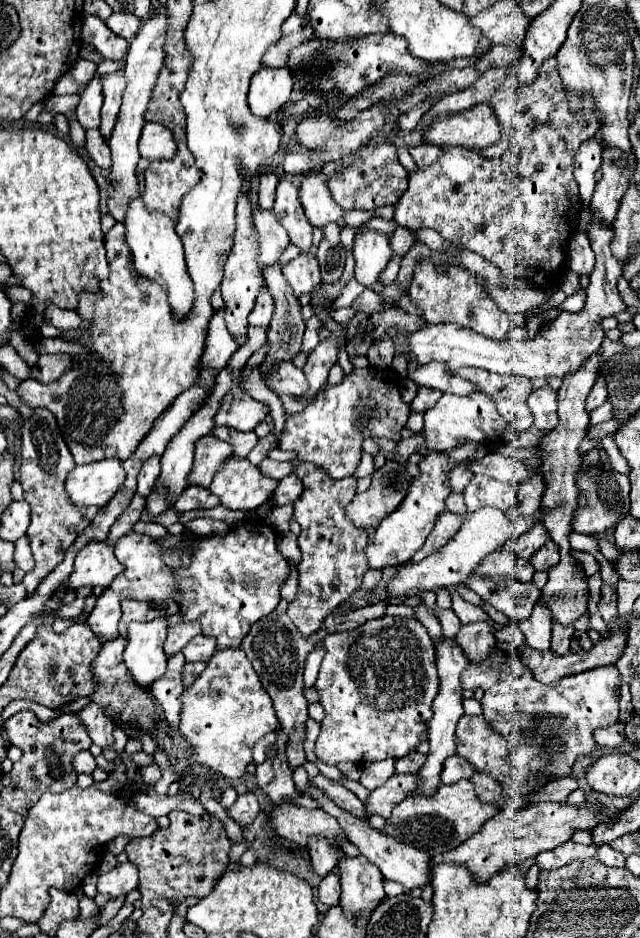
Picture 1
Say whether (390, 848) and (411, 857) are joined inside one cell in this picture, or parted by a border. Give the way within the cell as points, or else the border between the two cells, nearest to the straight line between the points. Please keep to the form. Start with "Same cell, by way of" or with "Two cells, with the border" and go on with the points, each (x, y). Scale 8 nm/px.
Same cell, by way of (402, 846)

